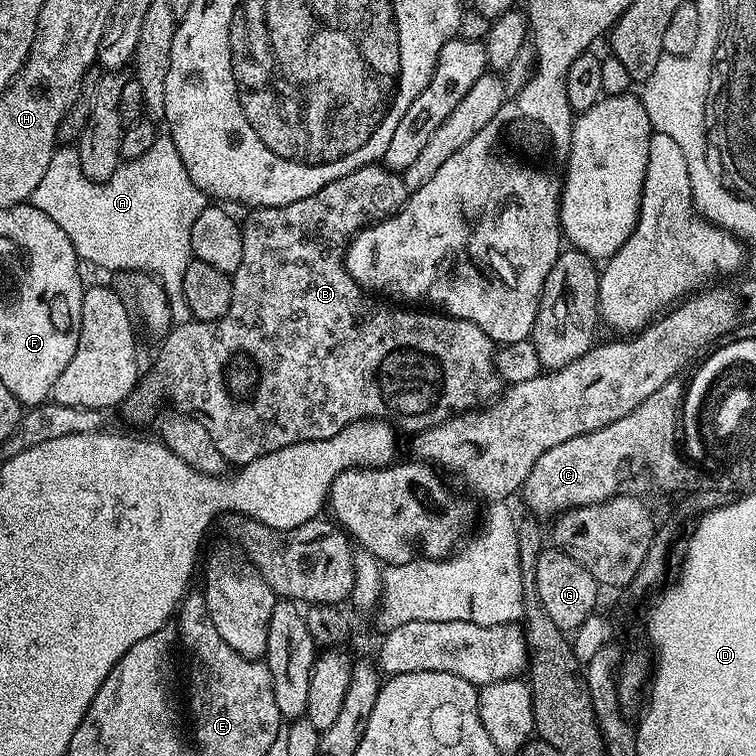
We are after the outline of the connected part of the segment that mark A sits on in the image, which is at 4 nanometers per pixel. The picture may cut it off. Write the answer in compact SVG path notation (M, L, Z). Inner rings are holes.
M157 135L154 146L150 146L150 150L142 154L142 158L121 163L113 176L102 184L96 184L86 178L86 174L82 174L75 147L57 147L50 158L50 166L46 166L42 180L33 190L30 202L38 210L42 210L46 218L62 226L66 238L70 238L70 246L74 246L77 257L85 265L93 264L94 267L105 268L108 272L136 268L132 270L155 278L164 287L173 325L192 323L192 311L182 290L182 278L186 278L186 266L194 259L190 246L190 230L194 230L198 214L202 214L206 207L206 194L190 178L182 162L182 154L178 154L178 146L174 146L171 136Z

